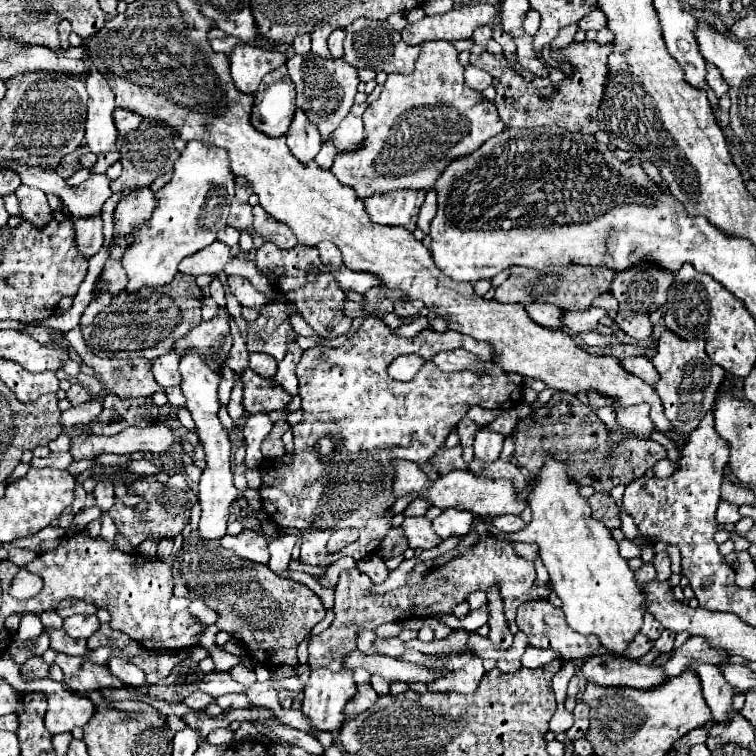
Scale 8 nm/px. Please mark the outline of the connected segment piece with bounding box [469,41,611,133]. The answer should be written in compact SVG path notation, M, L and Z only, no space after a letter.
M581 41L571 43L565 49L557 51L555 57L561 61L569 61L573 73L559 81L557 85L549 85L545 89L535 89L529 81L521 75L511 71L505 57L495 57L487 53L485 47L473 45L469 51L469 63L483 71L489 71L493 77L499 79L495 105L499 111L501 121L505 127L537 127L537 125L557 125L567 131L581 131L581 133L595 133L597 125L597 109L603 97L603 85L607 75L607 53L611 53L611 43L599 47L595 41Z

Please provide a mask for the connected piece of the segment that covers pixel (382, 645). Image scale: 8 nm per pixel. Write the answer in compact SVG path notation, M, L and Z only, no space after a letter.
M391 637L391 639L375 639L375 649L381 655L403 657L403 653L407 651L407 645L399 637Z

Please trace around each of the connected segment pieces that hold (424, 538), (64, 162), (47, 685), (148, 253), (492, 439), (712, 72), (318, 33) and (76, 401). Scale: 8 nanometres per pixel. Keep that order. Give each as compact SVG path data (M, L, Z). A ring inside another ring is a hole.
M405 517L401 527L411 549L431 549L441 543L441 537L431 529L431 521L427 517Z
M83 145L79 147L79 149L75 149L75 153L69 153L67 157L63 157L61 159L61 163L57 165L57 175L59 177L63 177L63 179L69 179L75 171L79 171L79 169L83 169L83 165L79 163L79 159L81 159L81 155L83 155Z
M51 679L39 681L39 689L49 697L49 707L45 713L45 727L49 733L55 735L73 731L75 727L83 727L91 721L95 705L89 697L69 691L63 683Z
M205 157L177 159L173 167L173 179L165 187L161 187L155 195L159 201L157 201L151 221L135 227L133 231L135 241L125 247L125 253L121 257L121 265L129 277L125 293L137 293L141 287L147 287L147 285L157 285L157 287L167 285L177 275L177 265L181 263L181 259L209 247L217 239L217 233L227 227L227 215L229 215L229 207L235 195L235 175L231 173L231 161L229 165L225 165L225 161L221 161L219 165L215 157L211 159L211 165L209 165Z
M477 431L475 433L475 459L483 461L483 463L493 463L495 459L499 459L501 447L503 447L503 435L501 433L491 433L491 431Z
M707 65L707 83L715 91L717 97L727 93L727 83L723 81L723 77L721 77L719 69L715 69L715 65Z
M325 25L325 27L319 27L311 33L311 53L319 55L323 59L331 59L331 53L327 49L327 37L331 31L333 31L333 27Z
M73 383L73 385L69 387L69 391L67 391L67 399L69 399L71 405L75 407L75 405L81 405L81 403L89 401L89 399L91 399L91 393L89 393L85 387L81 387L79 383Z

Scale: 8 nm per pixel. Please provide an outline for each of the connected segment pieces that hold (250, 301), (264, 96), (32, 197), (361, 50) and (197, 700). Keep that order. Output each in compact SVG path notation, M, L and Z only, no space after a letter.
M231 275L227 277L227 285L231 289L231 293L237 297L237 301L245 307L255 307L255 309L261 309L265 303L269 303L263 293L259 293L251 283L249 279L245 277L239 277L239 275Z
M281 65L273 73L267 73L255 93L255 105L251 121L255 129L277 137L285 135L295 113L295 85L287 73L287 67Z
M21 185L15 191L19 205L21 205L21 215L25 221L29 221L35 229L45 229L53 221L53 211L47 203L47 197L41 189L33 189L27 185Z
M357 19L353 25L345 29L345 55L343 59L359 69L373 69L385 73L401 73L411 75L413 67L421 55L421 47L409 47L403 43L401 35L391 29L387 21L373 21L373 19Z
M195 691L184 699L184 703L191 709L205 709L209 703L213 701L211 695L203 693L203 691Z

